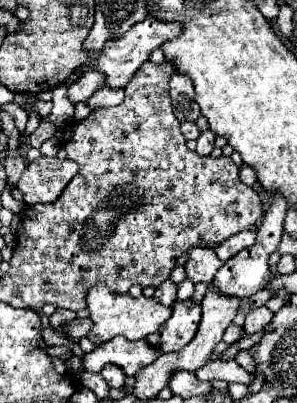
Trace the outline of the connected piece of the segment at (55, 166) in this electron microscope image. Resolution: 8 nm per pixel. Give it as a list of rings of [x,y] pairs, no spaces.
[[[39,156],[27,164],[17,182],[17,190],[23,194],[27,204],[55,202],[77,172],[79,164],[71,160]]]

